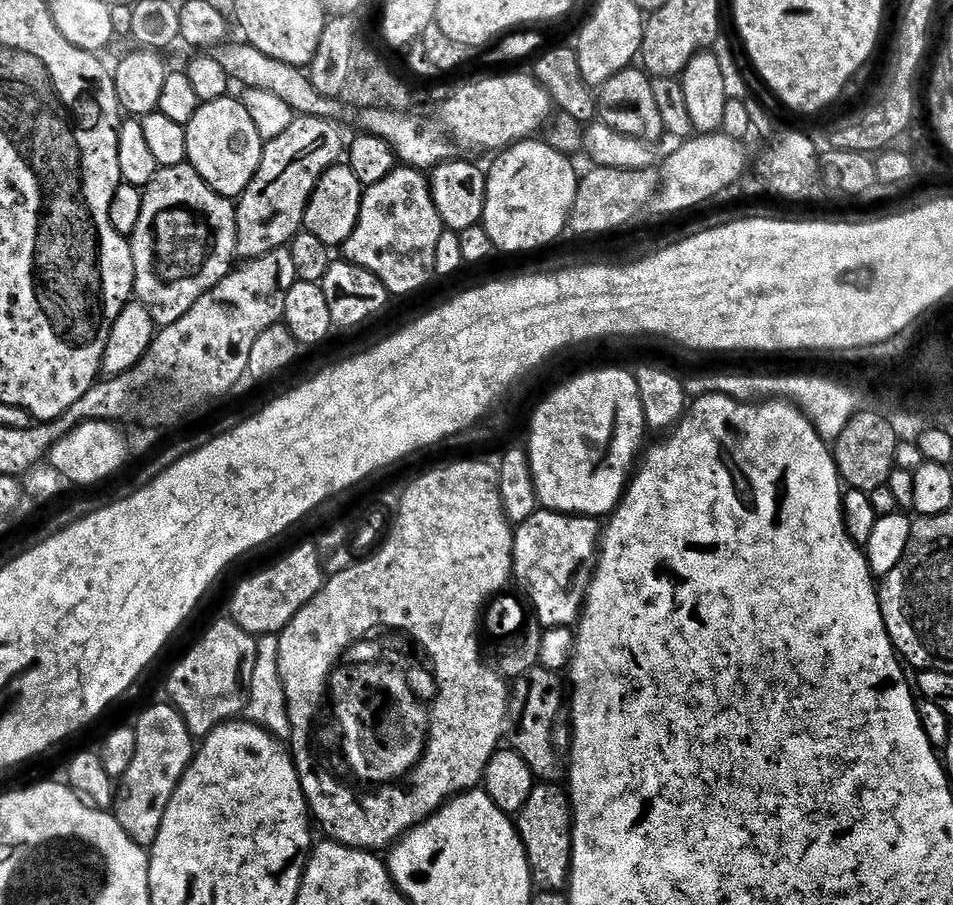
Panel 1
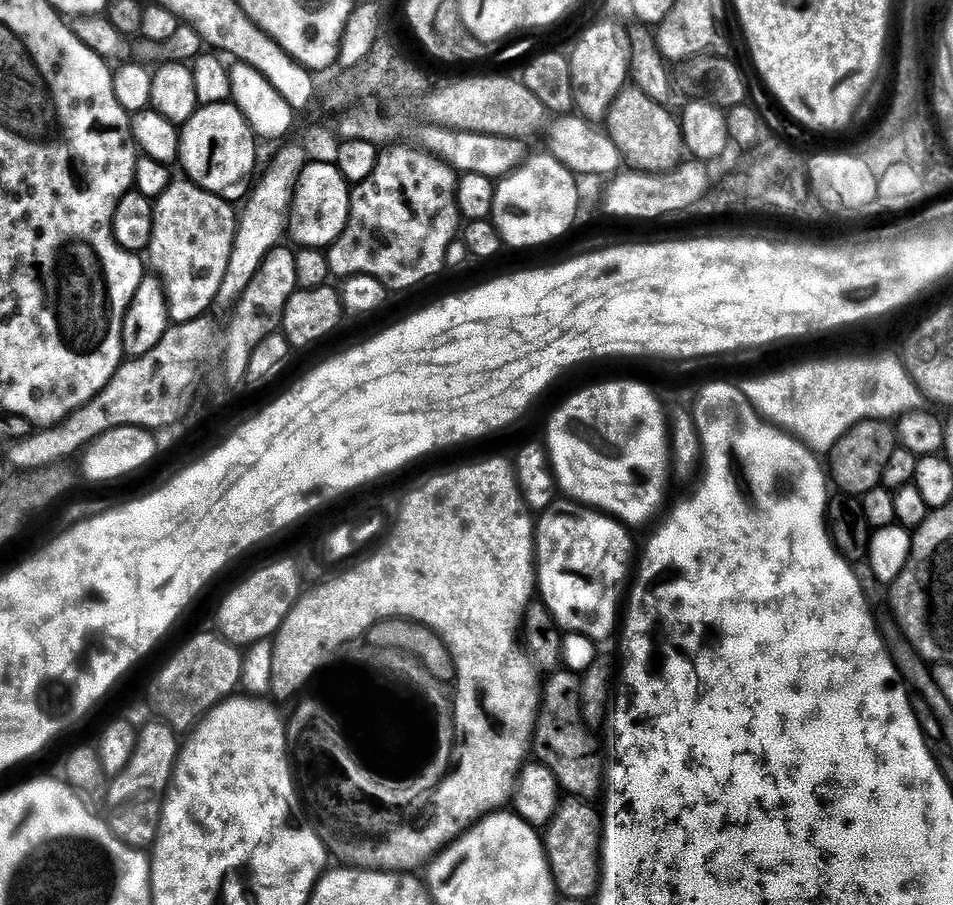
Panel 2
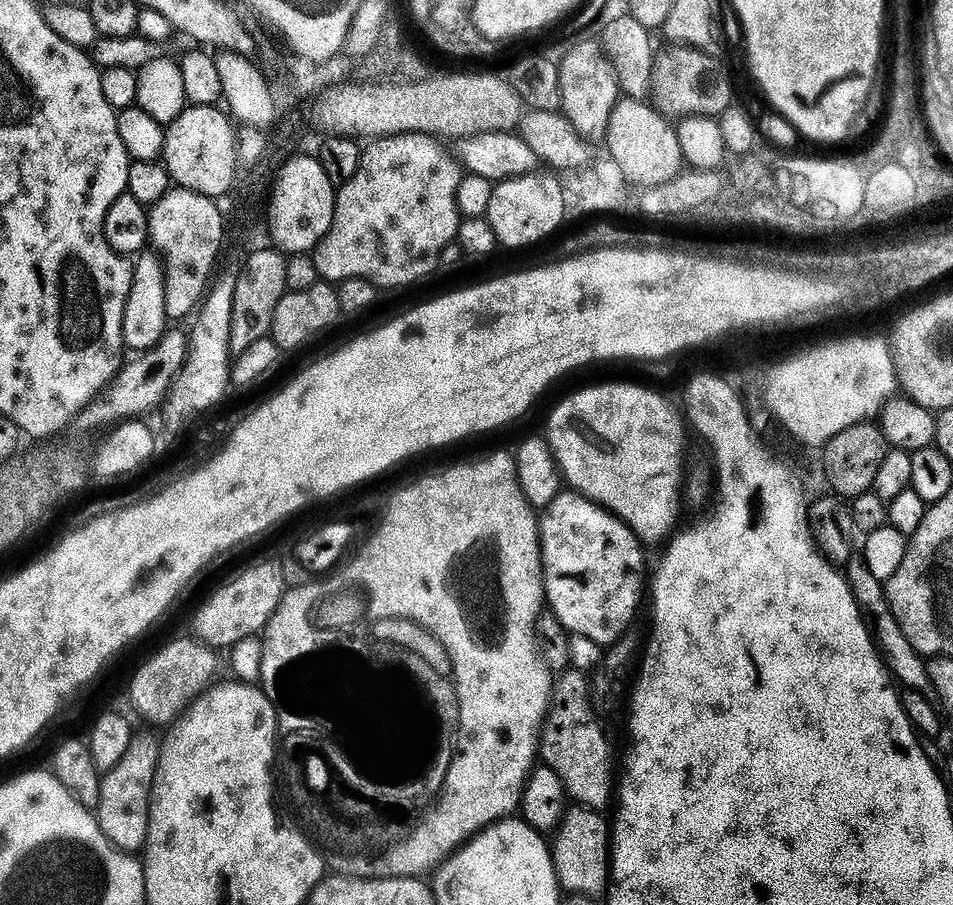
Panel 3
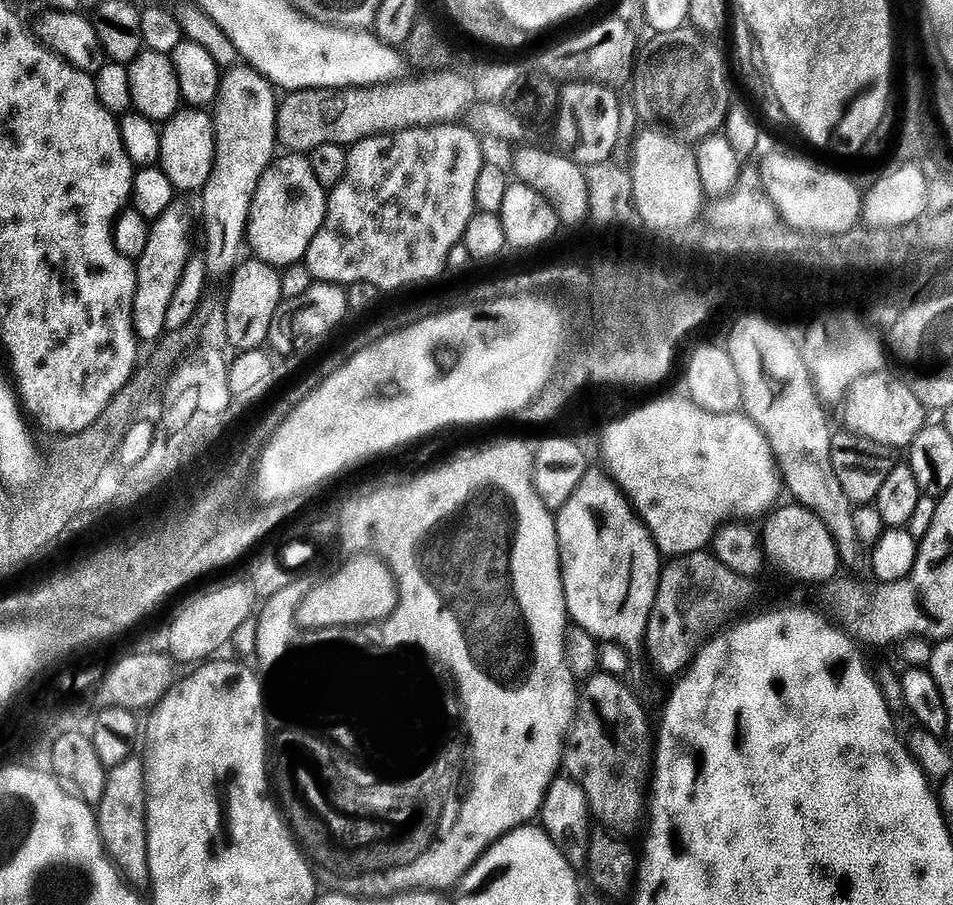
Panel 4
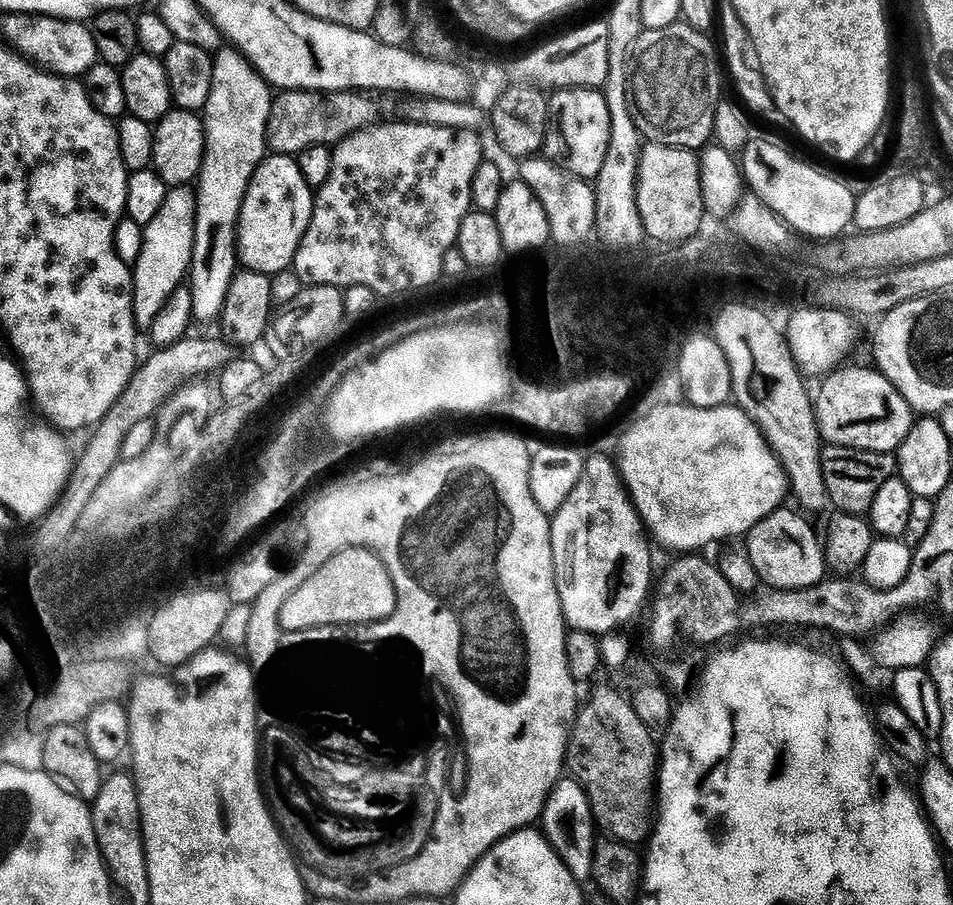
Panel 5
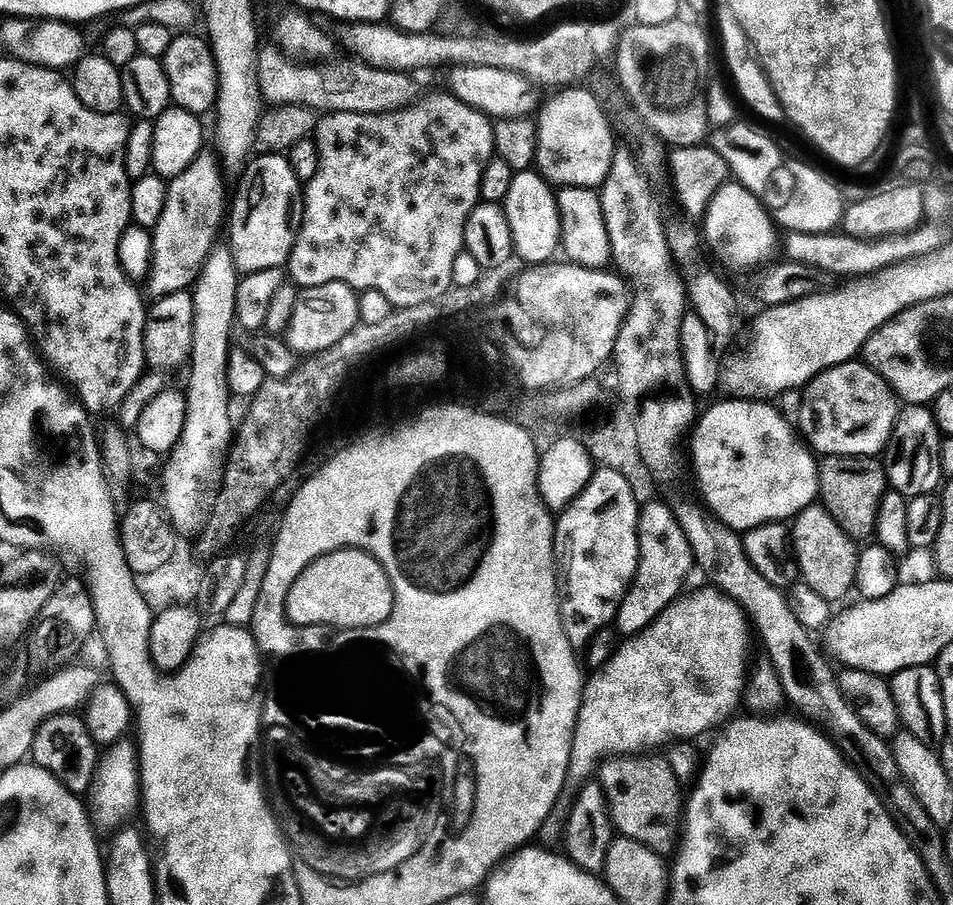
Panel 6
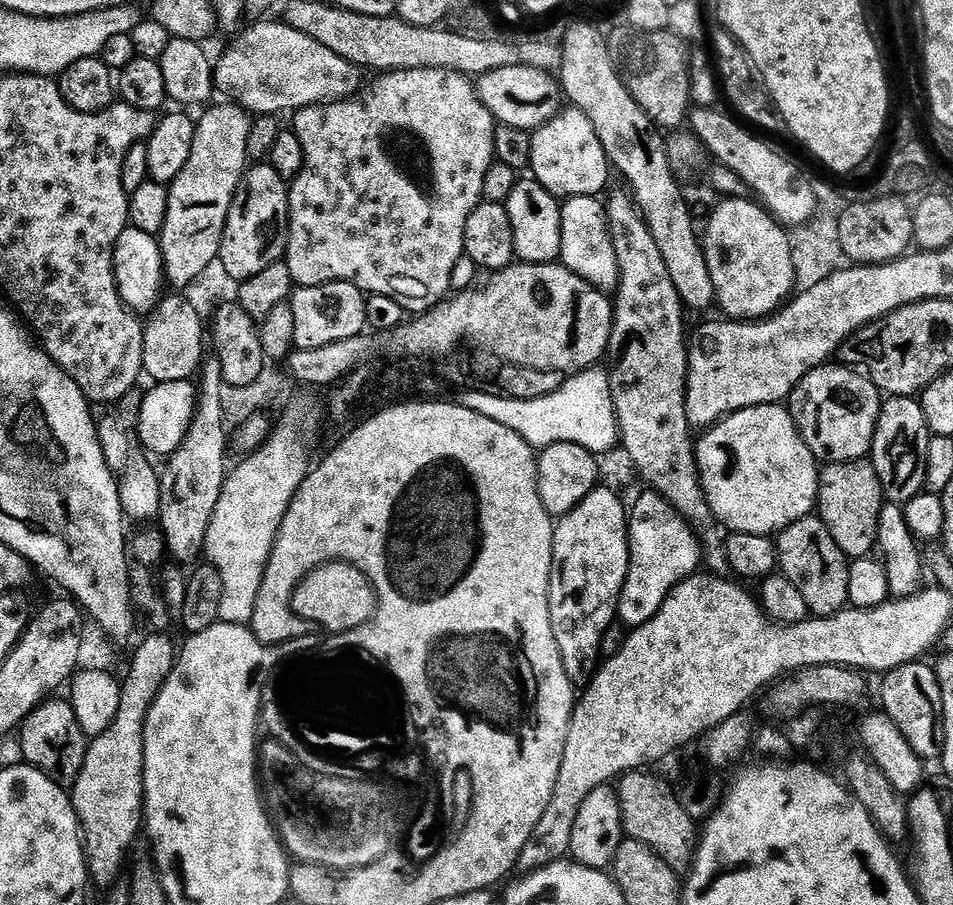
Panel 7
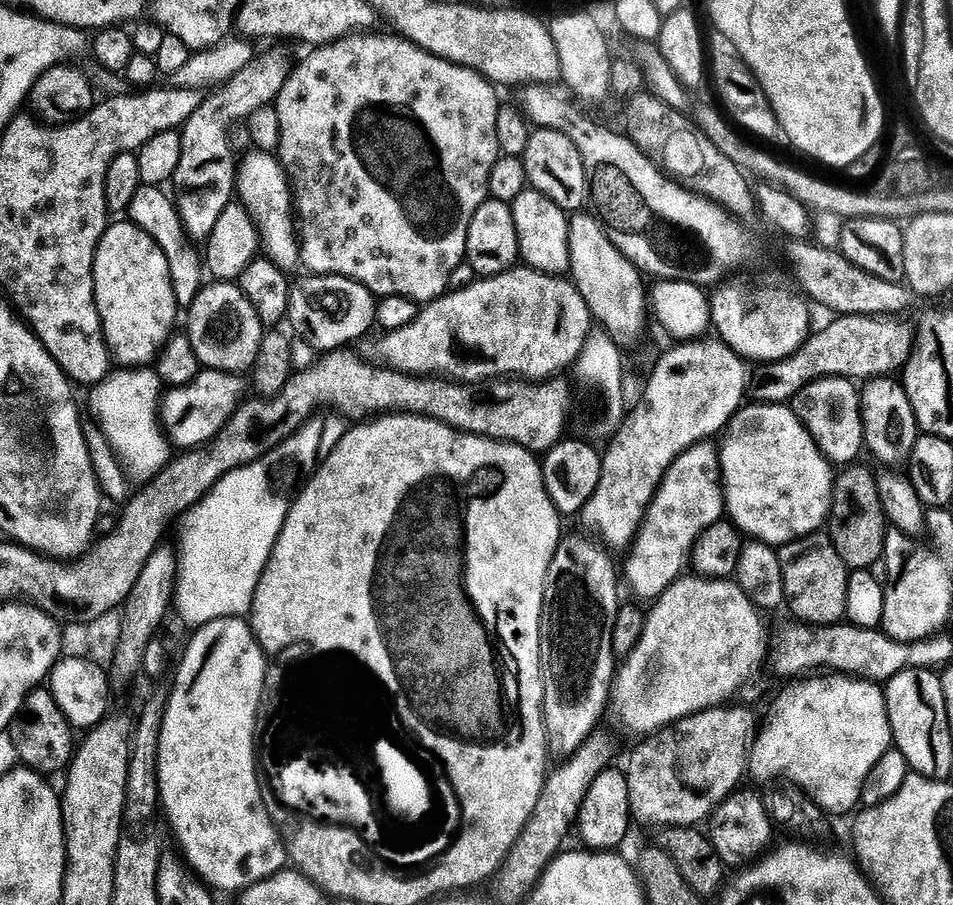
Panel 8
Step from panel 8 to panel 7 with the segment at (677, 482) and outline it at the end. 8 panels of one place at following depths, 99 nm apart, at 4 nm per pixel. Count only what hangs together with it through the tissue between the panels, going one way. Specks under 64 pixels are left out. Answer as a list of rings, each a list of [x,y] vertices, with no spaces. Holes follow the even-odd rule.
[[[644,491],[636,505],[631,505],[628,517],[628,549],[632,557],[628,563],[628,577],[620,591],[618,620],[628,624],[629,629],[654,618],[673,588],[693,575],[699,569],[696,567],[702,564],[702,544],[691,523],[665,496]]]

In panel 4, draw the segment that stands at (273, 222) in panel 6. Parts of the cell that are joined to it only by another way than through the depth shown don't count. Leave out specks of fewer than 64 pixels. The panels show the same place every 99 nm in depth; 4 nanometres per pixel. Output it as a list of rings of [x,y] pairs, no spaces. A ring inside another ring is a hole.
[[[284,154],[284,157],[282,156],[273,159],[272,165],[264,171],[258,182],[258,190],[254,194],[254,202],[248,215],[246,237],[247,247],[249,249],[252,247],[251,255],[255,259],[281,270],[303,261],[304,255],[310,250],[310,242],[314,242],[314,234],[318,234],[318,230],[322,230],[322,222],[326,218],[328,209],[328,192],[314,176],[309,157],[304,154]]]

